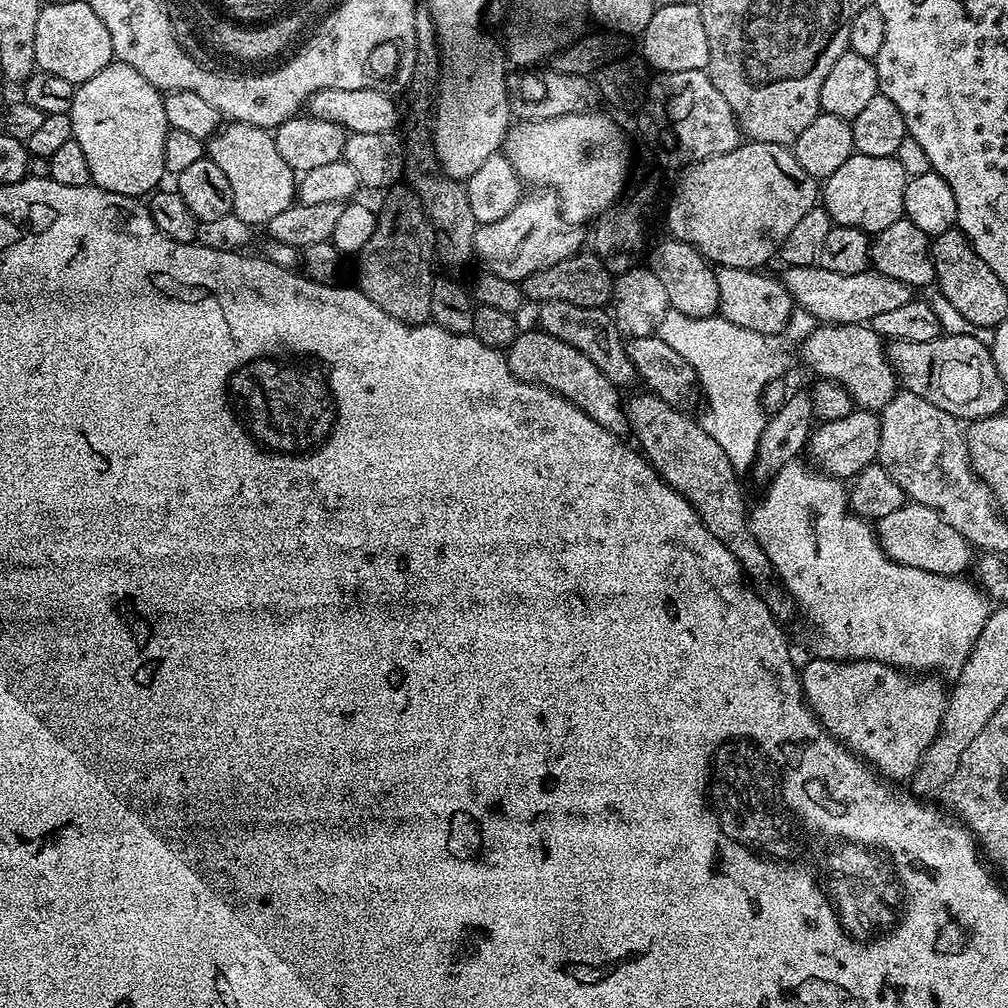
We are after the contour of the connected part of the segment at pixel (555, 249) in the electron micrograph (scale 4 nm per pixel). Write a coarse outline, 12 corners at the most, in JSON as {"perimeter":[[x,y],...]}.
{"perimeter":[[552,191],[479,225],[475,259],[522,282],[575,256],[585,229]]}

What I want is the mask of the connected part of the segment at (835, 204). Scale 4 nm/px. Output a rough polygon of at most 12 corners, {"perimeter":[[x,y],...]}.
{"perimeter":[[853,154],[822,184],[833,225],[869,234],[904,216],[895,156]]}

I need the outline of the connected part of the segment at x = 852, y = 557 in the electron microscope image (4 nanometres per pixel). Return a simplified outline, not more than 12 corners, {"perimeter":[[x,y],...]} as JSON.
{"perimeter":[[790,463],[750,527],[825,660],[955,677],[994,611]]}

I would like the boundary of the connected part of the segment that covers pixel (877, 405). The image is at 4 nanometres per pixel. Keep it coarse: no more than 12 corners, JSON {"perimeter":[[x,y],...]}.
{"perimeter":[[825,324],[799,345],[813,377],[879,413],[898,391],[886,341]]}

